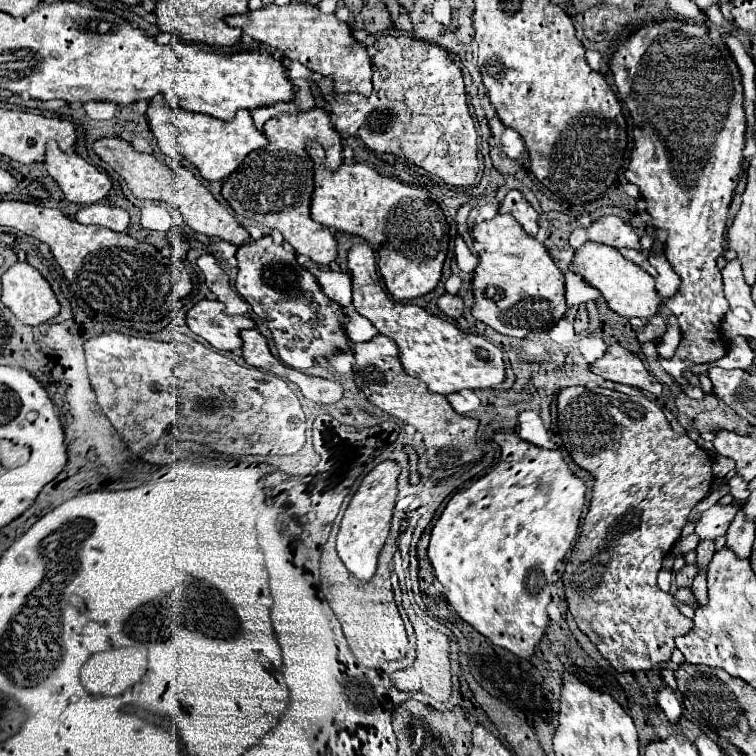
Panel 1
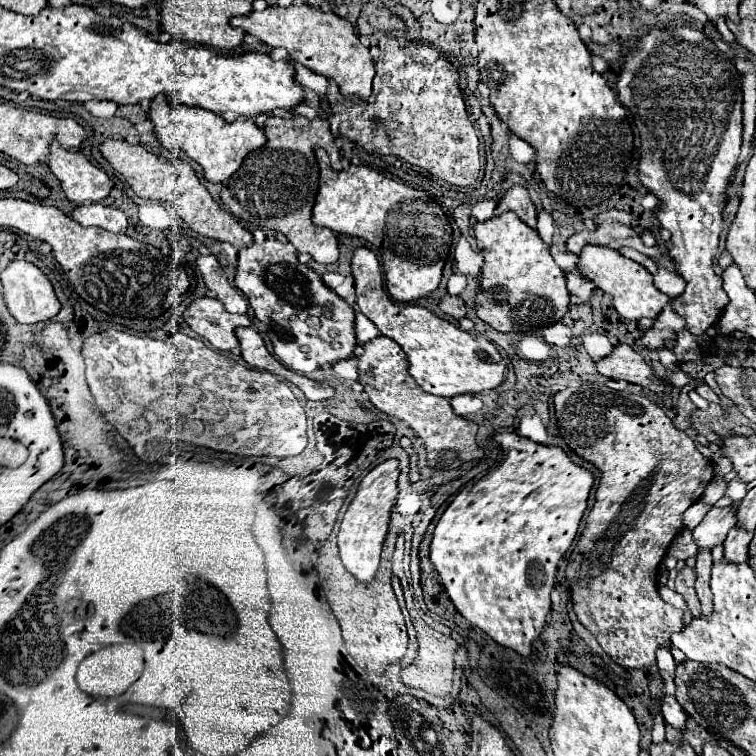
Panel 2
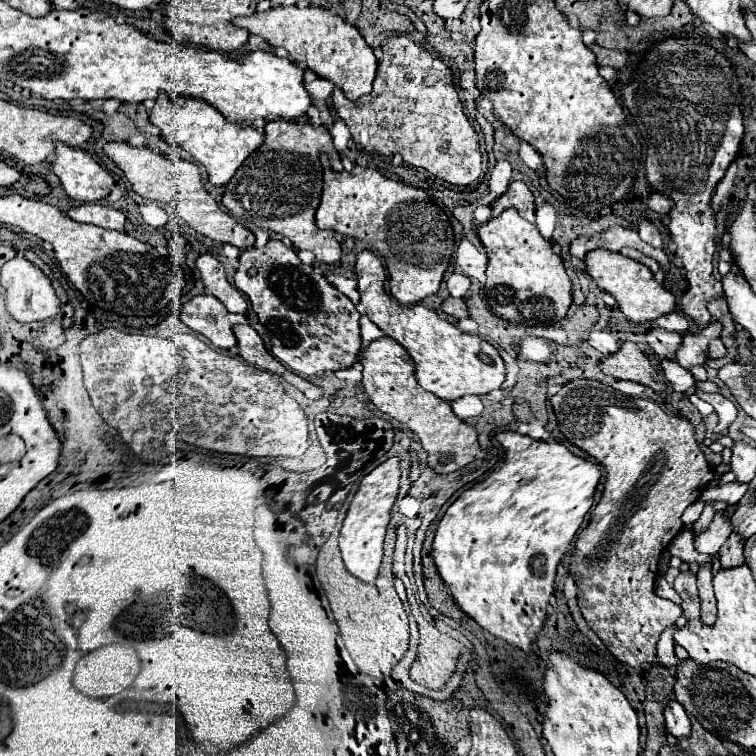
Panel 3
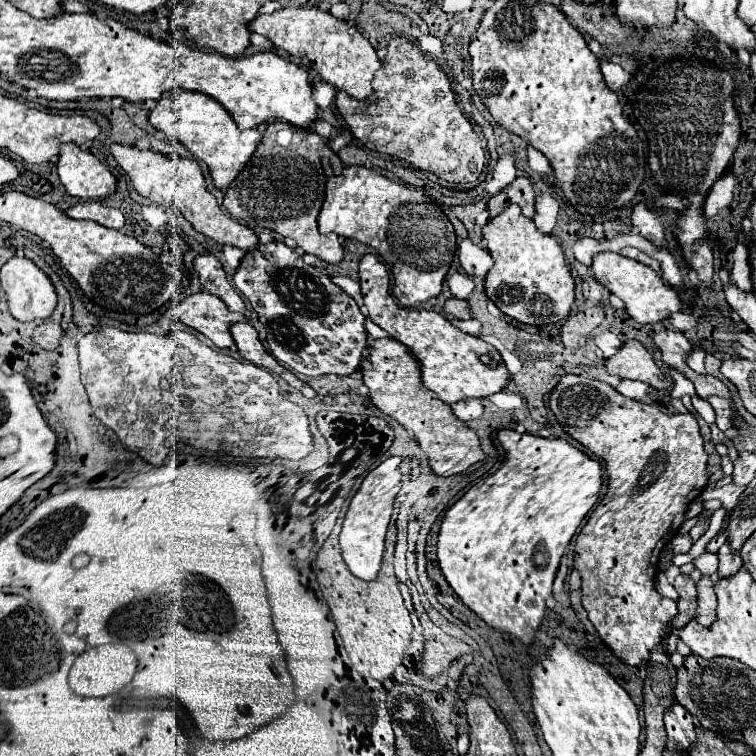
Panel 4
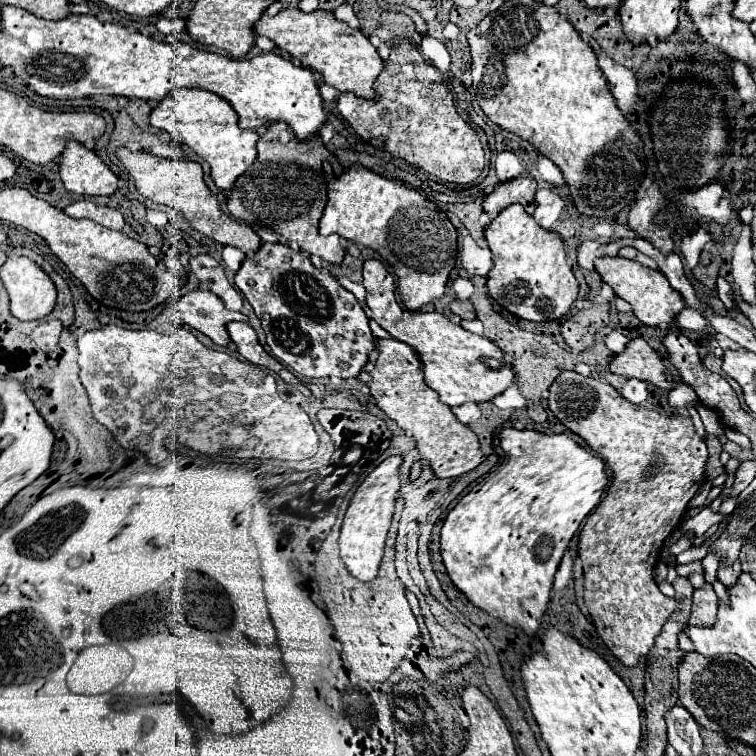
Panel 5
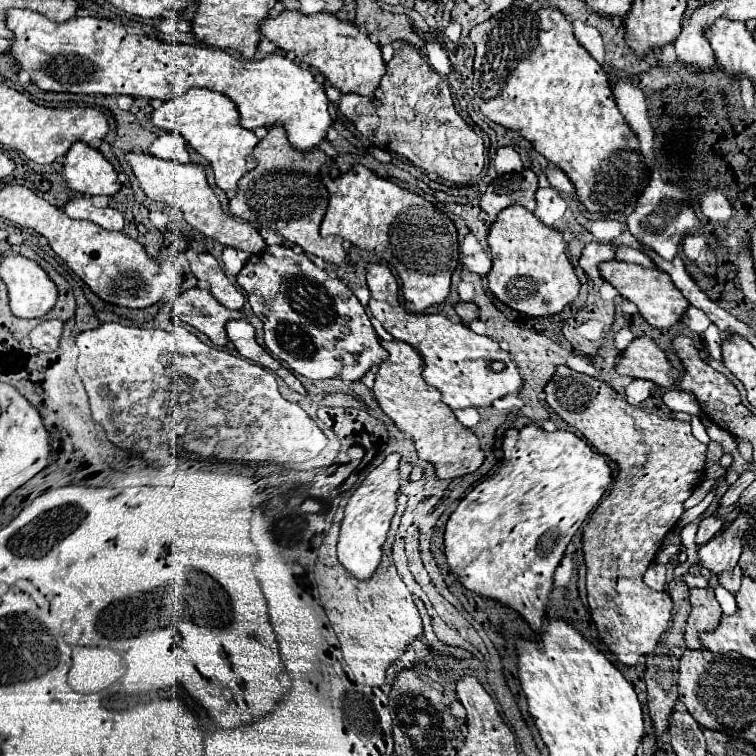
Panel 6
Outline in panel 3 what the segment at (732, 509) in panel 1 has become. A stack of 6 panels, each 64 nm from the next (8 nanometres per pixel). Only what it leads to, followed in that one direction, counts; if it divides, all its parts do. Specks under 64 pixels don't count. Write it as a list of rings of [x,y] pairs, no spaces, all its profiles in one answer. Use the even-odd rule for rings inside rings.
[[[717,511],[708,528],[695,536],[695,548],[700,553],[714,555],[728,540],[730,534],[732,534],[730,518],[726,517],[724,511]]]

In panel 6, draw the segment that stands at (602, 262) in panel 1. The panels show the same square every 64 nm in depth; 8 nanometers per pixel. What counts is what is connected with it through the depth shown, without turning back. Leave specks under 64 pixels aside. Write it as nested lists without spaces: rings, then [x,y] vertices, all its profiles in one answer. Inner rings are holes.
[[[612,260],[612,262],[600,264],[600,274],[606,282],[610,282],[622,294],[622,298],[634,302],[638,306],[638,312],[646,318],[646,322],[656,328],[670,328],[678,324],[682,316],[686,314],[686,310],[690,308],[690,302],[672,284],[670,276],[660,268],[644,268],[644,266]]]

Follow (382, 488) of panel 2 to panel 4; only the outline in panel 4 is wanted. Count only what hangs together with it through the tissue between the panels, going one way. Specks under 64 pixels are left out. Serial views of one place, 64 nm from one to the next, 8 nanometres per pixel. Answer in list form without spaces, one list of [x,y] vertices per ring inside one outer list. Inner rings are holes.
[[[392,456],[384,460],[380,466],[376,466],[364,478],[362,486],[358,488],[346,512],[342,532],[340,532],[340,550],[342,550],[342,558],[348,570],[360,580],[374,580],[378,576],[380,560],[384,552],[384,536],[386,536],[386,528],[392,516],[392,504],[394,504],[396,494],[400,492],[400,470],[398,470],[400,462],[402,458]]]

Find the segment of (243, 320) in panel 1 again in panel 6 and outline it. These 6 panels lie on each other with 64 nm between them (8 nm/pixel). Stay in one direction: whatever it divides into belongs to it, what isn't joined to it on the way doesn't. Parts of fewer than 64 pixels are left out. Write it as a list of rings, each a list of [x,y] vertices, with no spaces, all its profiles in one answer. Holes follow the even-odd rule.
[[[190,288],[174,300],[172,318],[200,330],[212,344],[224,346],[228,342],[224,324],[232,318],[244,318],[244,314],[224,308],[208,290]]]

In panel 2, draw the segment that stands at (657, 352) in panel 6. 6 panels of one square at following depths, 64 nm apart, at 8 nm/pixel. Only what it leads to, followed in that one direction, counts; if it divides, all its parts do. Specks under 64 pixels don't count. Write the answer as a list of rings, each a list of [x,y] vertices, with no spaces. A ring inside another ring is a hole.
[[[616,344],[612,354],[596,362],[596,368],[600,374],[612,380],[626,380],[652,392],[664,392],[666,388],[666,382],[654,374],[642,354],[628,344]]]

